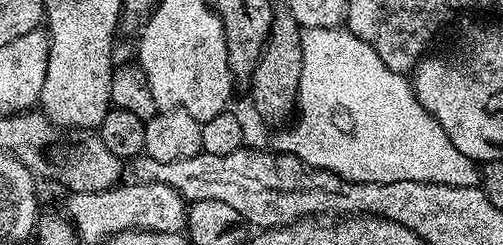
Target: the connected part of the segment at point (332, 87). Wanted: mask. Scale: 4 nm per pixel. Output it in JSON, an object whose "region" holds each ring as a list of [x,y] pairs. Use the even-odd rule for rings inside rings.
{"region":[[[343,26],[327,27],[326,29],[314,29],[305,27],[301,30],[302,37],[302,81],[300,82],[300,98],[298,100],[298,116],[300,120],[296,123],[293,131],[280,131],[273,137],[271,146],[281,155],[293,155],[301,159],[308,167],[317,167],[320,171],[329,171],[338,177],[342,177],[351,183],[393,183],[394,181],[418,181],[419,183],[441,183],[442,185],[454,185],[455,187],[480,187],[481,168],[477,166],[473,159],[466,157],[466,153],[458,153],[454,149],[454,141],[446,137],[446,129],[434,121],[426,109],[416,100],[416,93],[412,89],[411,82],[401,72],[392,71],[366,41],[354,37]]]}

